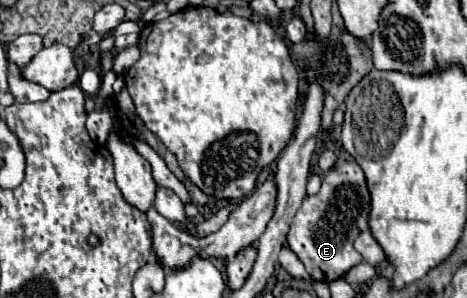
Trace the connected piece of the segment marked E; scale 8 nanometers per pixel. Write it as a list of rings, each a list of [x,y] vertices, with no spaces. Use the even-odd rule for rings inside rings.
[[[339,162],[331,168],[323,180],[321,190],[315,196],[307,196],[297,210],[291,230],[287,234],[289,248],[305,264],[307,272],[315,280],[331,282],[341,278],[349,268],[363,262],[359,252],[353,248],[359,232],[367,230],[367,218],[371,212],[371,198],[365,184],[365,174],[357,162]]]

